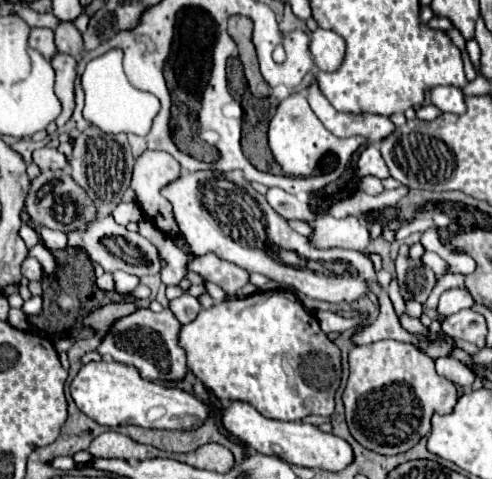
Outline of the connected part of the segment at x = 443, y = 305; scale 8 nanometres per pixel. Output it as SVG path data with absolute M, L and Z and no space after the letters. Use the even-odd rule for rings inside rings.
M450 288L440 296L436 312L440 318L448 318L448 316L452 316L464 308L472 308L472 306L474 306L474 300L466 288Z

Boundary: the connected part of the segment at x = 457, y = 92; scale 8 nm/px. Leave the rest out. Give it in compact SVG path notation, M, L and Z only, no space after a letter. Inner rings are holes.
M438 86L430 92L432 104L438 106L442 112L464 114L466 112L466 96L458 86Z

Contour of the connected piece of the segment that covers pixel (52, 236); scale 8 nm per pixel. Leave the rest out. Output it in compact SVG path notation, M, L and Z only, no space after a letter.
M40 226L38 234L40 234L40 240L44 242L44 246L48 250L62 250L62 248L66 248L66 234L64 232Z

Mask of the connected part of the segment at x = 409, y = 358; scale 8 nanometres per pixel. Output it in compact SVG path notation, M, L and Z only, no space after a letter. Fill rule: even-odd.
M380 340L366 346L356 346L354 350L350 350L348 362L350 378L344 390L346 422L356 442L376 454L394 456L400 452L408 452L412 446L420 442L422 436L430 434L432 416L450 414L458 402L456 386L450 380L438 376L434 370L434 360L410 344L402 344L396 340Z

